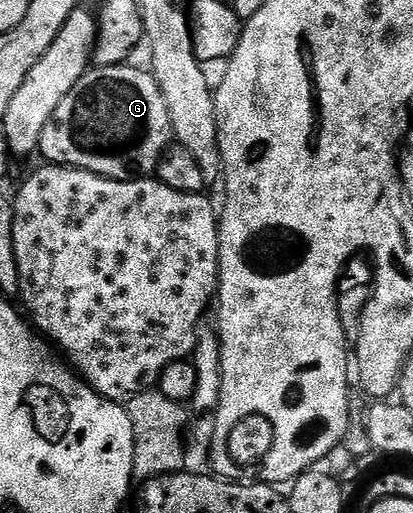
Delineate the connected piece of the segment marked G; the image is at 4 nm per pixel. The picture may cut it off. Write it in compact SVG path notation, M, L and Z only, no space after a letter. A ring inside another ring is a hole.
M98 67L86 71L83 78L63 97L59 109L47 121L39 148L44 162L62 167L78 167L96 175L119 181L131 181L152 176L160 168L165 152L174 142L171 117L167 113L167 101L155 81L152 70L141 67Z

